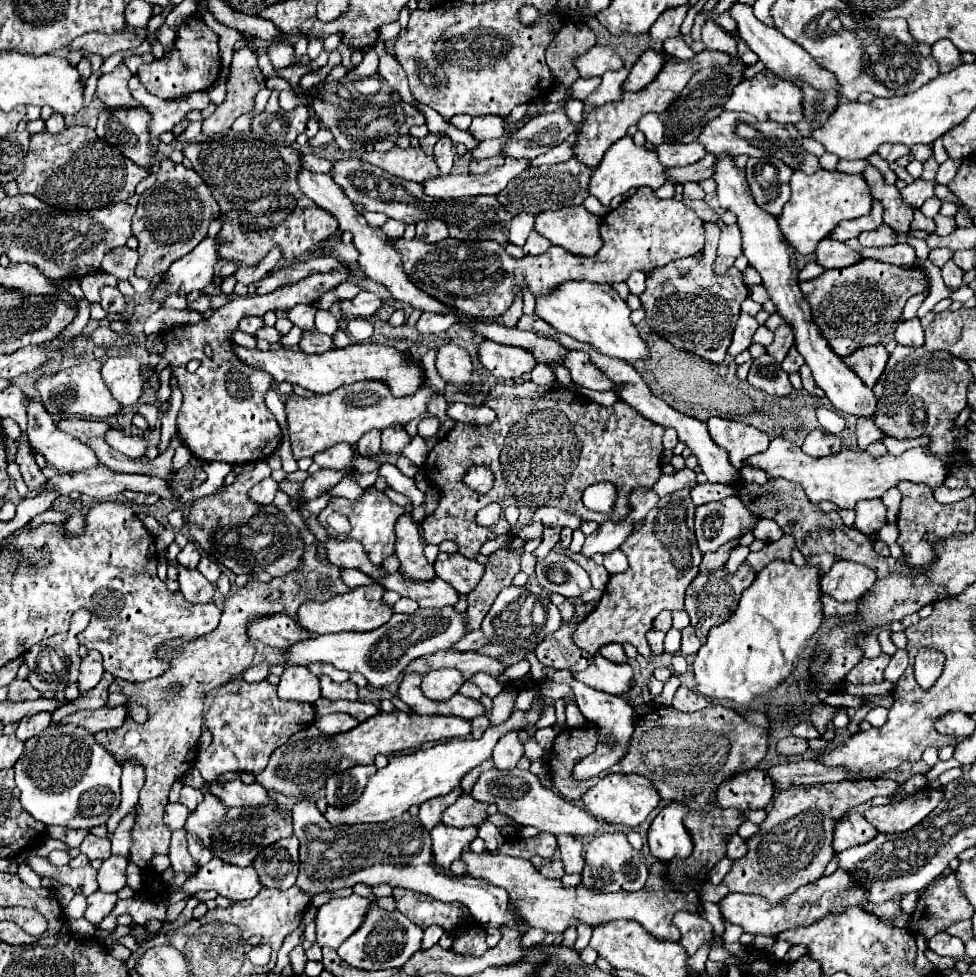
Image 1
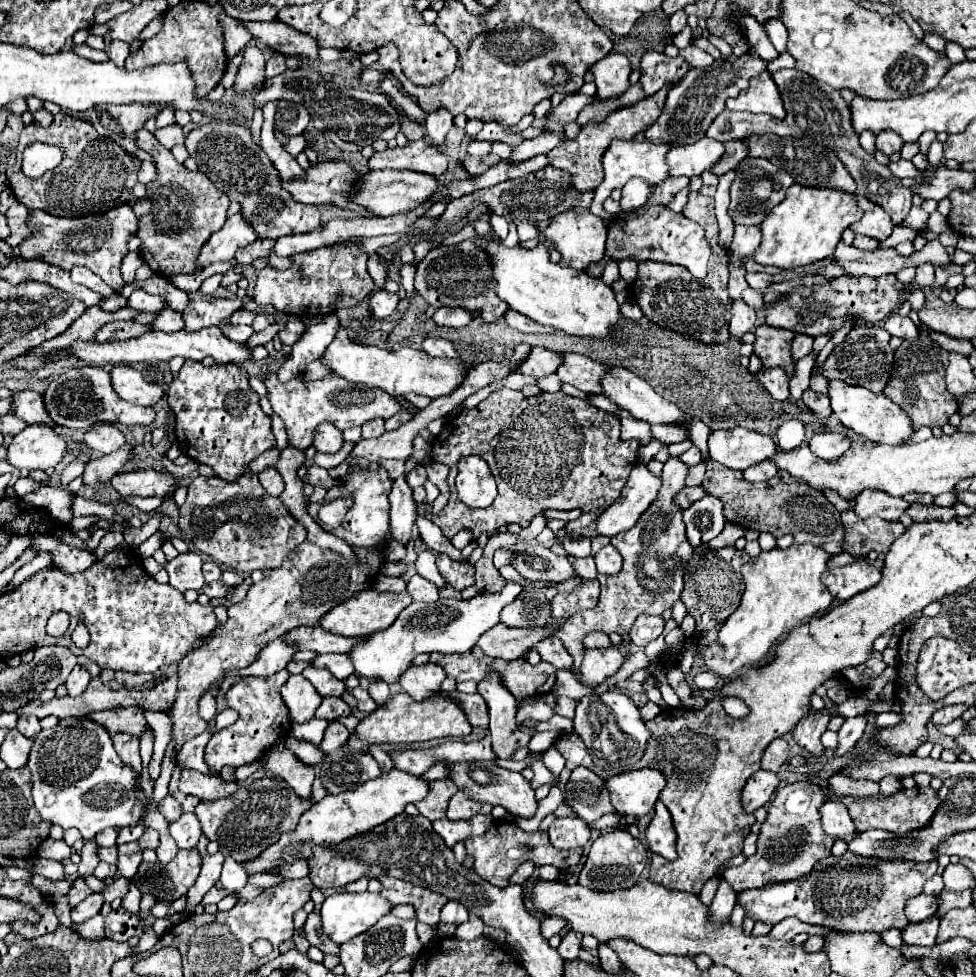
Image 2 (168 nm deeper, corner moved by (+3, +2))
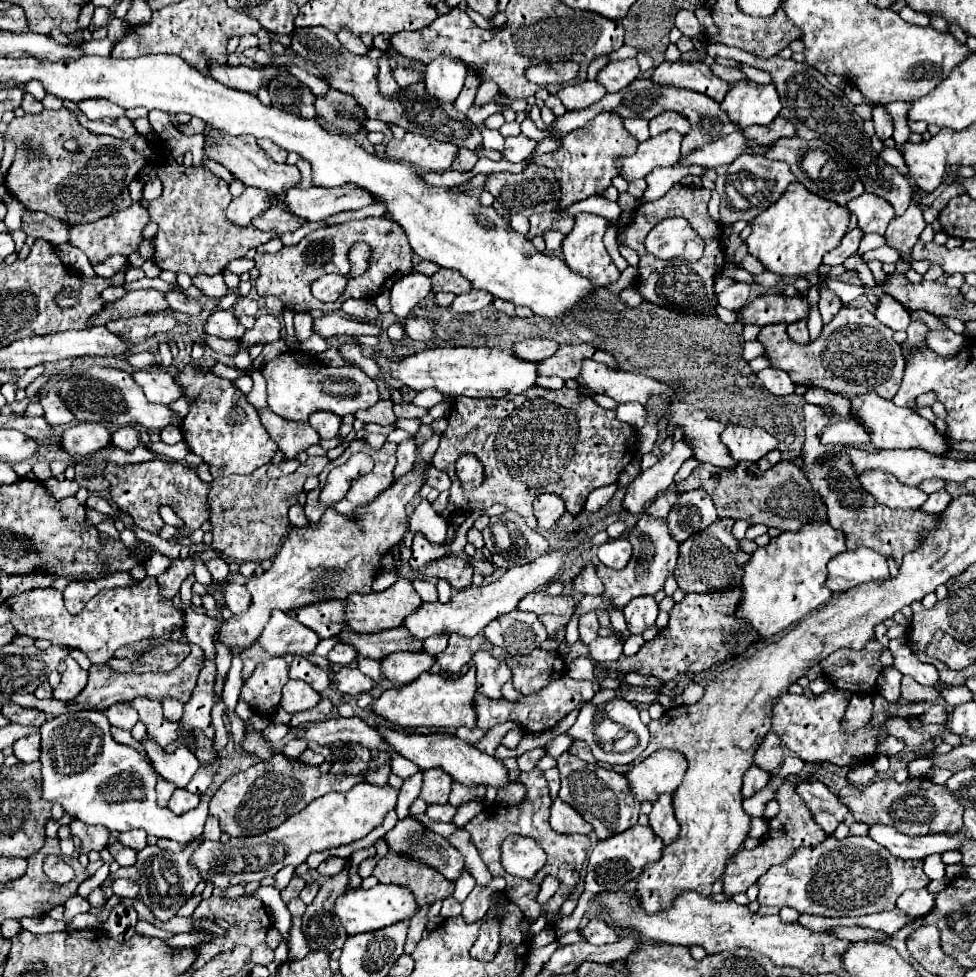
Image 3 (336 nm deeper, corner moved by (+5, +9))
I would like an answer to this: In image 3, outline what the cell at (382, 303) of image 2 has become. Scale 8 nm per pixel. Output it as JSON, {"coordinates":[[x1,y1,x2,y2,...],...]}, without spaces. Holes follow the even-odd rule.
{"coordinates":[[410,273,398,279,390,291,392,313,404,321,412,311,412,307,416,307,430,291,432,291,432,283,430,277,424,273]]}

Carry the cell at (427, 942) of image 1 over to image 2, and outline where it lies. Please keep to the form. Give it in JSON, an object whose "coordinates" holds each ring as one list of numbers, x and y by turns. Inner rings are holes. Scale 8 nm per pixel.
{"coordinates":[[450,900,450,902,442,908,440,922,442,922,442,924,456,924,456,926,460,926,462,922,466,922,466,918,468,918,468,908,466,908,462,902]]}

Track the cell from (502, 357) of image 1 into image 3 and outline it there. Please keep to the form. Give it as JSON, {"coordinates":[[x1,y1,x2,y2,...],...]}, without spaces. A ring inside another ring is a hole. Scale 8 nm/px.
{"coordinates":[[582,343,582,345,560,345,560,349,552,357,538,363,538,373,558,375,562,379,578,379,584,359,600,361,612,369,620,369,610,353,600,351,588,343]]}

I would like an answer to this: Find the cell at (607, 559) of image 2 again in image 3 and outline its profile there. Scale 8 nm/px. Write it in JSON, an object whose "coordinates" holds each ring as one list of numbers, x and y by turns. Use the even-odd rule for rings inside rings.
{"coordinates":[[626,539,608,541,598,547,596,555,610,569,624,569,632,557,632,545]]}

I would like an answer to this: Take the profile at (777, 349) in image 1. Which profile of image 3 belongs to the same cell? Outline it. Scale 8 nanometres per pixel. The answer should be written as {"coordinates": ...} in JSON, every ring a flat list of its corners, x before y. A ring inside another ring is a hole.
{"coordinates":[[842,307,836,317,824,325,820,337,806,345,794,343,786,331,786,323,762,327,758,341,766,347,772,367,784,369,796,385,820,387,840,393,846,399,876,391,884,399,892,399,900,387,904,373,902,347,894,341,894,331,884,327,868,309]]}

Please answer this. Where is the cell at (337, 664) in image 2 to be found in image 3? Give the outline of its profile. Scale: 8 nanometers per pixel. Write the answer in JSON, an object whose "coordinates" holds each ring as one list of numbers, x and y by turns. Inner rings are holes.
{"coordinates":[[338,643,338,645,328,653,326,659,328,659,332,665,346,667,346,665,350,665,350,663,356,659,356,655,358,655,358,651,356,651,350,643]]}

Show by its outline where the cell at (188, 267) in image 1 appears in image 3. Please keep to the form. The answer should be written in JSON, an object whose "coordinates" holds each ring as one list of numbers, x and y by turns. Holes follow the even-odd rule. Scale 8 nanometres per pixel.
{"coordinates":[[246,187,244,193,240,197,234,197,226,209,228,217,238,223,238,225,250,225,250,221,266,211,268,207,274,207,276,203,284,201,284,191,282,193,268,193,268,191,262,191,262,189,252,189,252,187]]}

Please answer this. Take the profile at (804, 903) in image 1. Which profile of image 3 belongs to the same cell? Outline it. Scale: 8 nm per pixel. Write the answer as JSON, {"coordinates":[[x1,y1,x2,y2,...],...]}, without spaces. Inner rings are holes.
{"coordinates":[[828,835,816,847,802,847,784,863,770,867,760,879,760,905,794,907,798,913,826,917,858,917,868,913,890,911,906,889,922,889,930,883,922,871,922,861,896,859,870,837,836,839]]}

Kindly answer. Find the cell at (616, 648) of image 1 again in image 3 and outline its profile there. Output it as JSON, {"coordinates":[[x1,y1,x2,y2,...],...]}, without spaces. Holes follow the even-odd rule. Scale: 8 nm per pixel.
{"coordinates":[[586,613,580,617,580,641,584,641,584,643,594,641,598,637,598,629,600,629,600,625,598,625,598,619,594,613]]}

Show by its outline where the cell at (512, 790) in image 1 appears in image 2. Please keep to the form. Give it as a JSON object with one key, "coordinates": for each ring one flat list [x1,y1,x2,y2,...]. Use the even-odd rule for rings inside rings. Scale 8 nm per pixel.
{"coordinates":[[462,762,462,764,450,764,450,774,454,784,476,802,488,802,492,806,506,808,508,814,520,816,520,818,532,818,538,808,538,800,534,796,530,780,526,780,520,772,512,772,506,768,496,766,494,762]]}

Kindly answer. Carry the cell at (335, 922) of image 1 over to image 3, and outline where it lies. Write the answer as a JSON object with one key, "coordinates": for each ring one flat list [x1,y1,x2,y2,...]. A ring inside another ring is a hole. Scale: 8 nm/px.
{"coordinates":[[378,883,372,889,362,889,362,887,352,889,336,899,336,915,344,925,344,929,348,931,348,935,378,931,380,927,388,927,390,923,398,923,400,919,412,919,416,911,418,911,416,897,408,891,408,887,400,885]]}

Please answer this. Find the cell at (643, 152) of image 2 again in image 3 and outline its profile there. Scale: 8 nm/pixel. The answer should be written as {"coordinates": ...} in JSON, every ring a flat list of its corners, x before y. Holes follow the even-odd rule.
{"coordinates":[[666,131,638,145,638,151,630,157,620,157,622,177,626,181,642,179,656,167,672,167,680,161,682,135,676,131]]}

